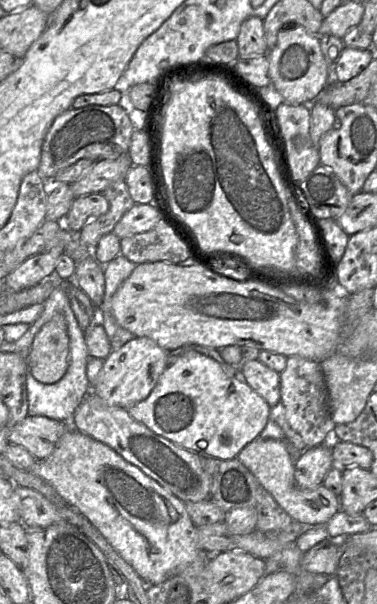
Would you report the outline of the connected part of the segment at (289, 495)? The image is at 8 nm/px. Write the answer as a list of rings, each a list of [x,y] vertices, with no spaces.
[[[258,437],[247,444],[237,458],[293,519],[311,526],[325,525],[341,510],[339,497],[324,485],[314,489],[301,489],[297,486],[294,476],[295,463],[282,442]]]

